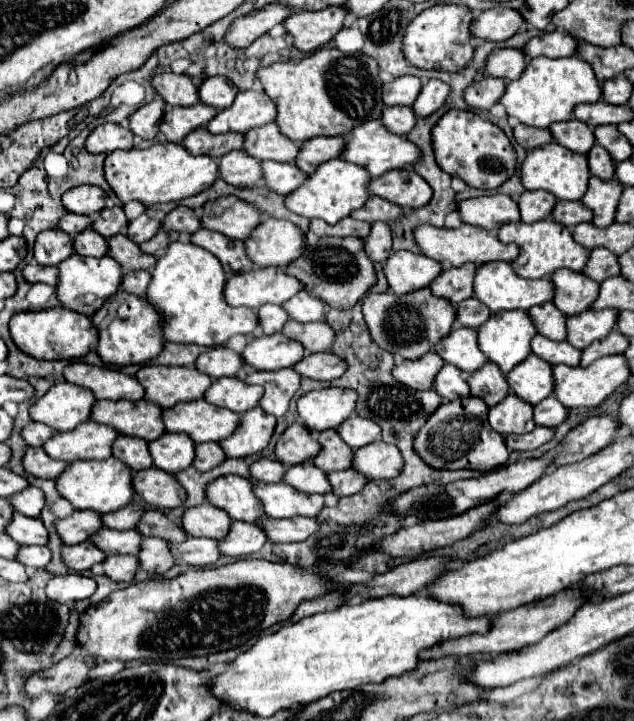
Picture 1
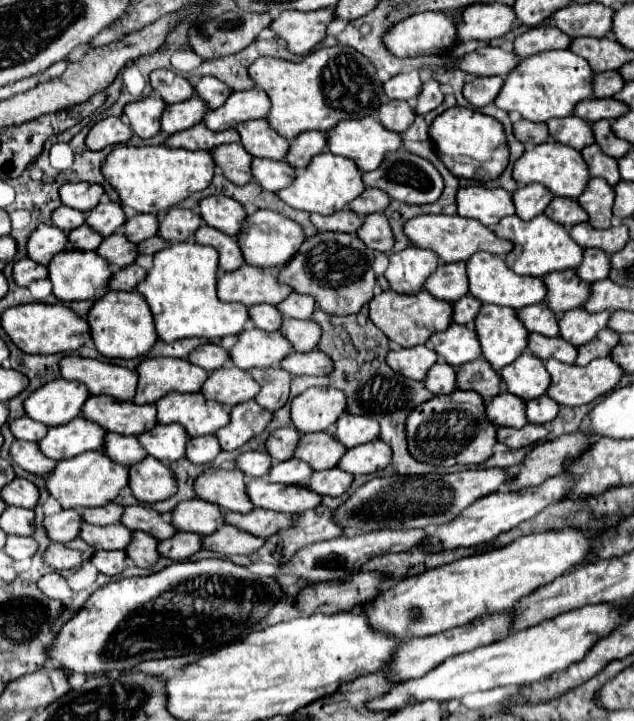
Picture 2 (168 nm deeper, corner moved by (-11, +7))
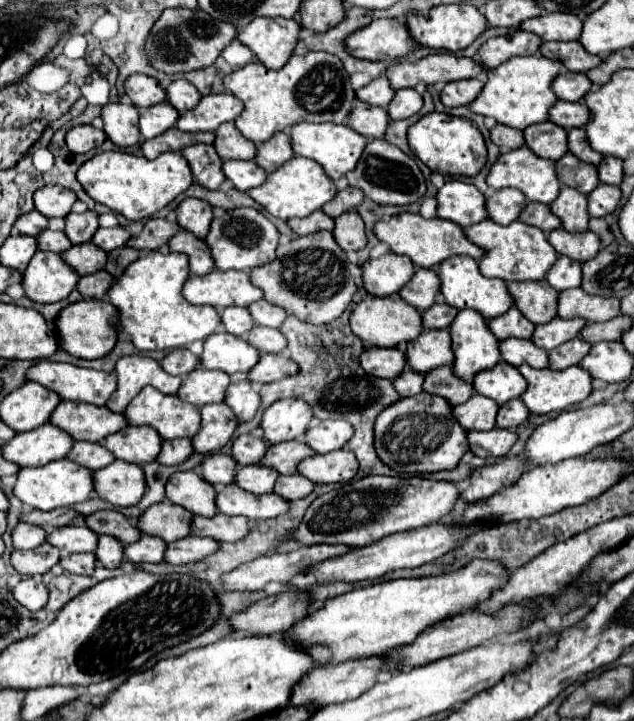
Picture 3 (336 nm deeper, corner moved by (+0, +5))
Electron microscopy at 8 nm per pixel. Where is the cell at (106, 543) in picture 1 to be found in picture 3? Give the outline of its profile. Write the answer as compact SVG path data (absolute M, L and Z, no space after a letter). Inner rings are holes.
M58 527L56 531L50 531L46 535L46 543L54 545L62 553L84 553L84 551L96 551L98 535L90 531L88 527Z

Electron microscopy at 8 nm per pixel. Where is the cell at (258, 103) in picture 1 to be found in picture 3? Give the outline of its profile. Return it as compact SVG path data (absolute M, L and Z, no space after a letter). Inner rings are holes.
M232 93L206 95L192 111L180 115L176 127L186 133L216 131L220 123L234 121L242 113L242 109L242 101L236 99Z

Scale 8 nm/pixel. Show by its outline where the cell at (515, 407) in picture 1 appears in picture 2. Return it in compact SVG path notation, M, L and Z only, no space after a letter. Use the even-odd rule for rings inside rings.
M501 393L487 403L487 417L499 427L519 429L529 423L525 409L527 405L521 397L515 397L513 393Z

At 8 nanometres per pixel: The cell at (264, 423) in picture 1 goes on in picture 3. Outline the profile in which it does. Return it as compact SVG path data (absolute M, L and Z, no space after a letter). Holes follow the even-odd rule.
M224 403L200 407L200 417L200 431L192 437L192 447L198 453L214 453L224 447L238 425L234 413Z

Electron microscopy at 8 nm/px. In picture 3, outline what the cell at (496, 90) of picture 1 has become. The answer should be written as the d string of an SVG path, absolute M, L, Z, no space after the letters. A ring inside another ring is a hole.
M464 79L464 81L452 81L448 85L444 85L444 89L440 91L440 101L446 107L460 107L460 105L468 105L472 103L478 93L482 91L482 81L478 79Z

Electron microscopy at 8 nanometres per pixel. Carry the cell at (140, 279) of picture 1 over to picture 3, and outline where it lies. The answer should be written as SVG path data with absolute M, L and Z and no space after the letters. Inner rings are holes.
M96 271L88 277L80 277L76 289L92 299L100 299L106 295L106 291L110 289L110 285L114 283L114 277L108 271Z

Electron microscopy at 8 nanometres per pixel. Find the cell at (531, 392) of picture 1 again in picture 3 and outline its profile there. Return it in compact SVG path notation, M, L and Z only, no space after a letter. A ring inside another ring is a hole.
M498 363L496 367L474 375L472 387L476 389L476 393L494 399L498 405L502 405L510 399L520 397L526 391L526 379L510 363Z

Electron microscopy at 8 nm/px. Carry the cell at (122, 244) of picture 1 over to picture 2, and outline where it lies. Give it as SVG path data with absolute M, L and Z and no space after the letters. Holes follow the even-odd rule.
M113 233L109 237L103 239L103 243L99 245L97 253L107 259L111 263L111 269L119 271L131 263L135 263L139 251L137 245L131 243L123 233Z

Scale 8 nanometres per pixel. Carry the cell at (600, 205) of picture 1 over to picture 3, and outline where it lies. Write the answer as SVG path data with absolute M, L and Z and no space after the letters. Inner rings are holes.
M562 187L556 201L550 205L550 211L562 221L562 229L570 233L586 231L588 229L588 201L586 195L572 189Z

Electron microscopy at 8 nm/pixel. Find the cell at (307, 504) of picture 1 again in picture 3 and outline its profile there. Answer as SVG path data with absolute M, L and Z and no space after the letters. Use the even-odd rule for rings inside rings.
M230 483L216 495L216 507L224 515L242 515L246 519L260 521L284 515L288 511L288 501L276 493L254 495Z

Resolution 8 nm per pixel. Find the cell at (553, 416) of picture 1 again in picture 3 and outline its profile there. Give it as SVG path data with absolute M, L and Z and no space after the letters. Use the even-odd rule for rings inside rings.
M512 399L508 403L504 403L498 409L498 417L496 417L496 427L502 429L510 429L514 431L518 425L522 425L528 419L528 409L524 407L524 403L520 399Z

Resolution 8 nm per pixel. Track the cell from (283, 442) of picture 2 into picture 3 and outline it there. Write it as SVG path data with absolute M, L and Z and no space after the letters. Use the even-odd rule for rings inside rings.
M240 435L232 441L232 459L238 465L256 465L264 451L266 443L258 435Z

